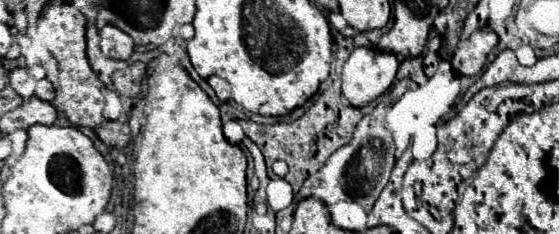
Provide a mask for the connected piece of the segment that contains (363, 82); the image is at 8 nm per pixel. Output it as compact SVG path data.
M357 46L345 60L341 72L341 92L353 106L363 108L393 86L397 68L399 62L395 54Z

